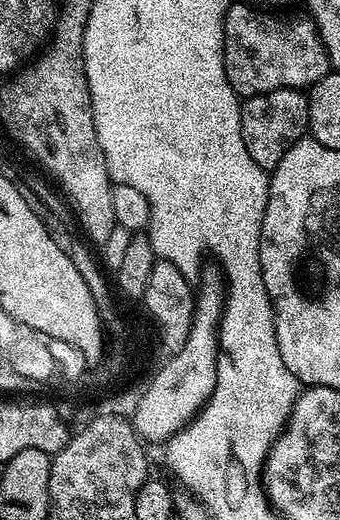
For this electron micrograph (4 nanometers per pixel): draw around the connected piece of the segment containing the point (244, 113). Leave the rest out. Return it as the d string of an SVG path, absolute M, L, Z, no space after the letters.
M276 90L244 99L241 108L243 144L251 160L255 160L255 164L267 172L272 172L289 149L299 139L306 137L308 128L309 99L301 90Z

